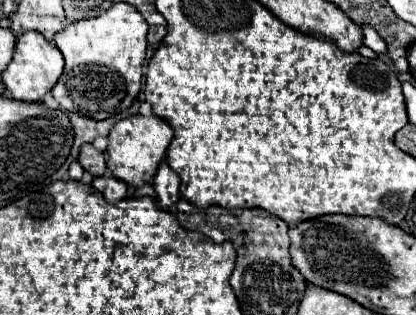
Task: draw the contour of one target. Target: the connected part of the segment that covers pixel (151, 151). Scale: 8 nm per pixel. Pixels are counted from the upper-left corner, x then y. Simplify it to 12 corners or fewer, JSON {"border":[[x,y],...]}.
{"border":[[157,115],[117,121],[107,167],[131,187],[153,181],[173,129]]}

